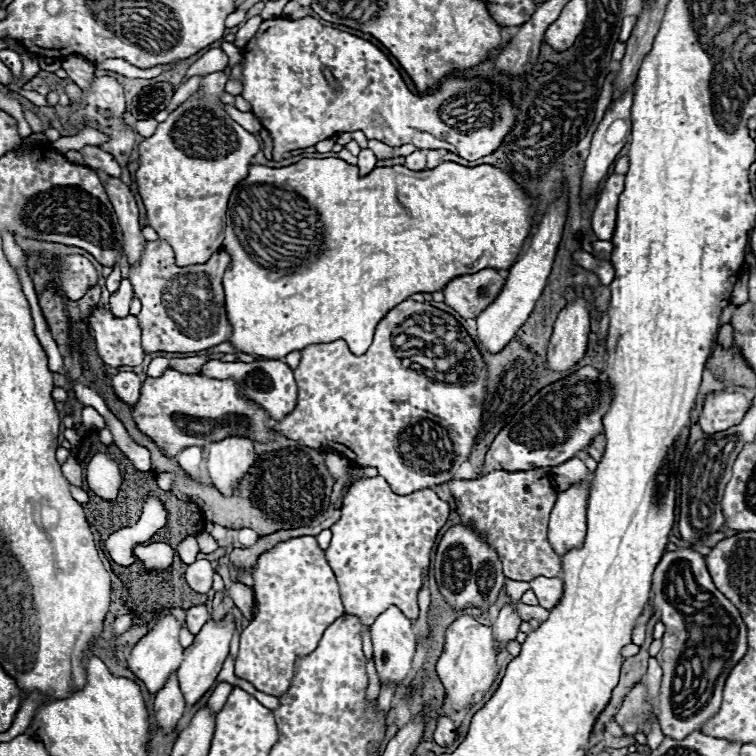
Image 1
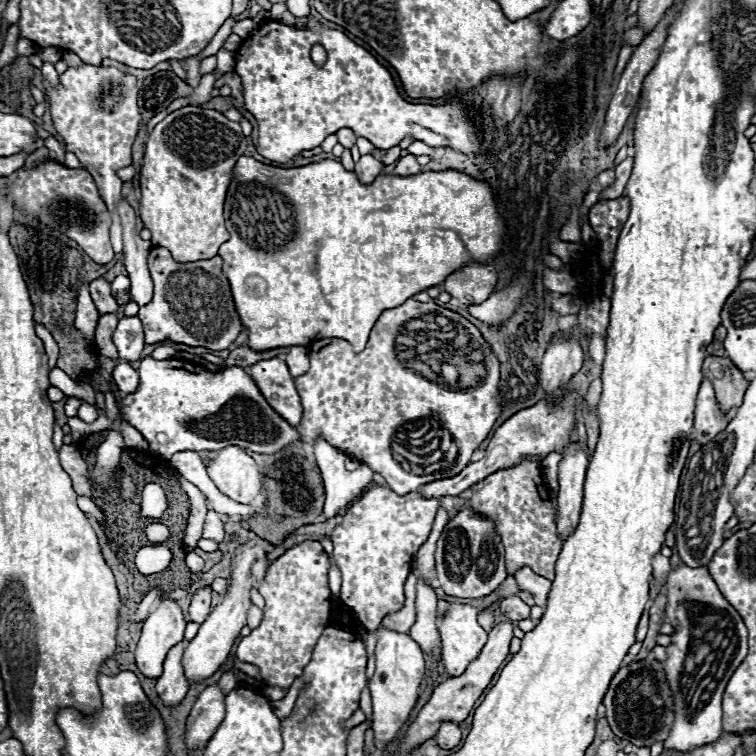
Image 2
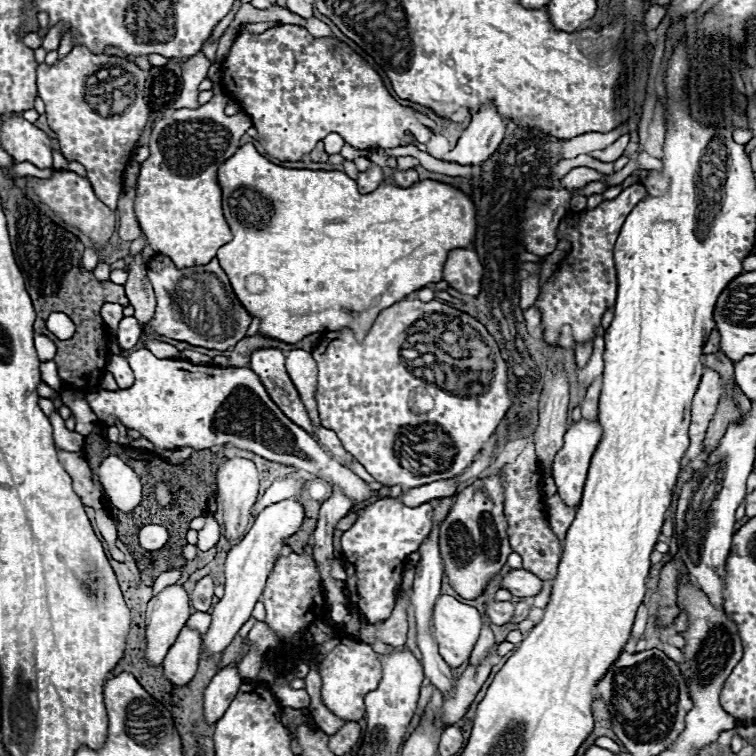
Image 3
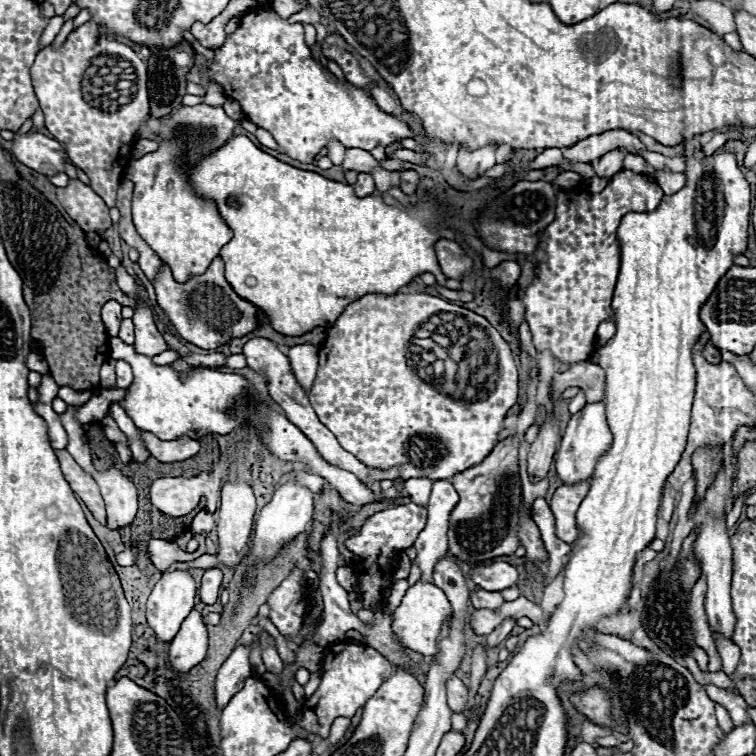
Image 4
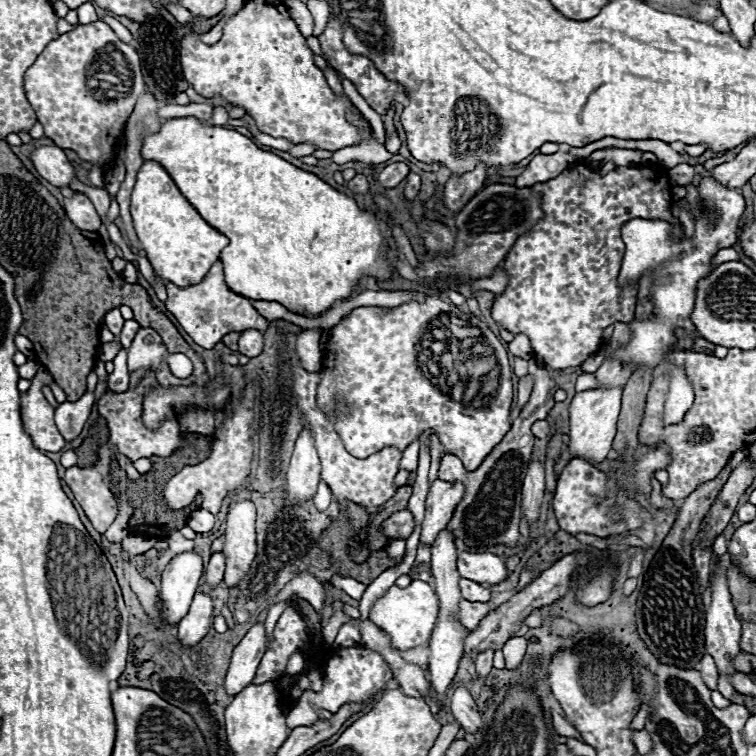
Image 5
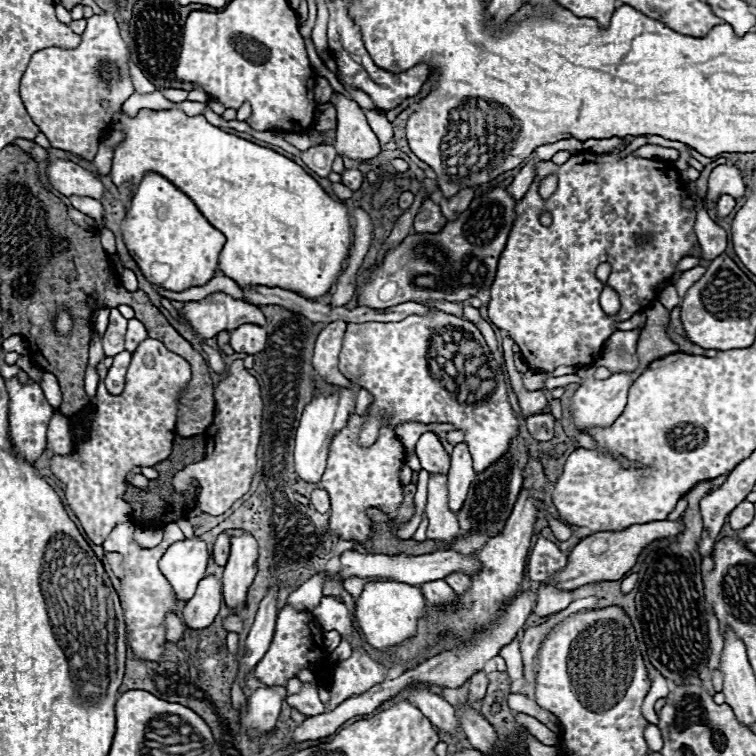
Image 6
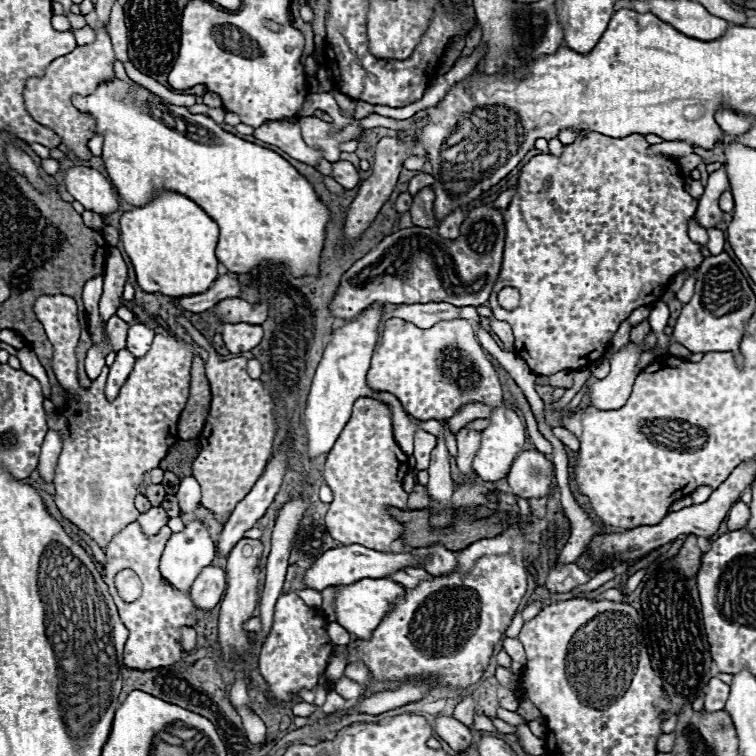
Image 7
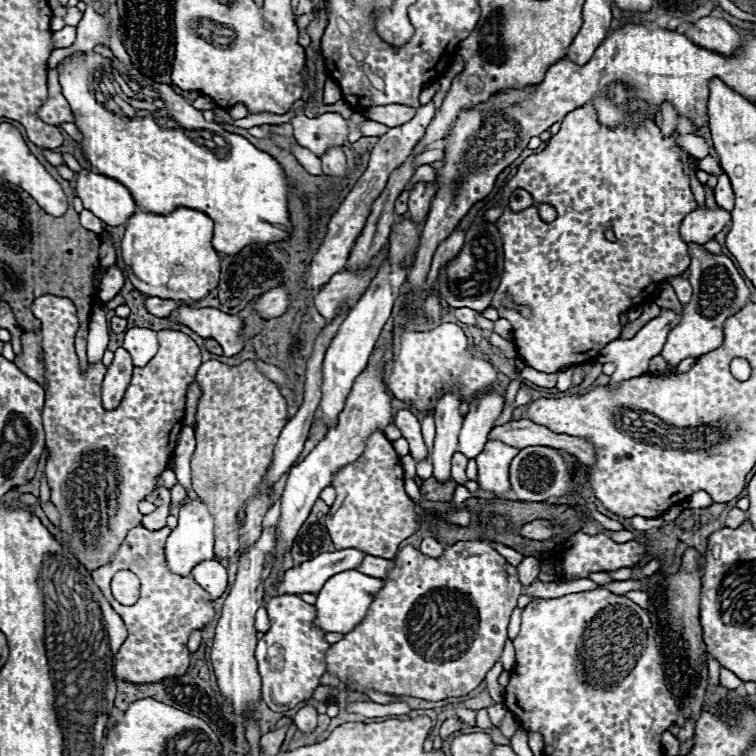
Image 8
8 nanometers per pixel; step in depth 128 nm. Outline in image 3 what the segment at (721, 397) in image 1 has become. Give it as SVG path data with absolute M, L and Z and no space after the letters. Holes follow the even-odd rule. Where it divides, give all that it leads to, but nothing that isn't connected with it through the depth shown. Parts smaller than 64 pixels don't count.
M704 368L702 382L700 382L692 402L689 428L690 448L686 452L688 460L694 460L700 454L702 442L706 438L708 422L712 420L712 414L716 410L716 404L718 404L722 392L724 392L724 388L722 388L722 380L720 380L718 372L710 370L710 368Z

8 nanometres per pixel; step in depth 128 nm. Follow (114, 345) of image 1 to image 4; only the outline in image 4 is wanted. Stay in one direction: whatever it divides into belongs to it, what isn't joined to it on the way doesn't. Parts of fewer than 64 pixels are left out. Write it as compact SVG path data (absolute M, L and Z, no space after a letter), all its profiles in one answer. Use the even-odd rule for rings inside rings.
M130 318L122 320L122 326L120 326L120 334L118 338L124 342L124 344L134 344L134 324Z

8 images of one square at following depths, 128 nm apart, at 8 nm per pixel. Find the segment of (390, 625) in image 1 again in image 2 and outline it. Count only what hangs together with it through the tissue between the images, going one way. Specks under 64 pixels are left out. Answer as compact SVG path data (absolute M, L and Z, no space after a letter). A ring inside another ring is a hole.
M388 628L376 630L376 672L370 680L372 706L374 706L374 738L376 750L384 750L386 744L406 722L410 710L418 700L418 688L424 678L424 654L408 632L396 632Z

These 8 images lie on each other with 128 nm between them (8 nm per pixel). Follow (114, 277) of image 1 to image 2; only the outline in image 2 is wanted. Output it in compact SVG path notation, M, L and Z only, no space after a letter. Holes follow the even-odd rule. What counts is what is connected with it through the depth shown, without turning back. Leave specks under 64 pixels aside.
M82 64L80 68L68 68L64 74L60 74L58 88L50 88L48 82L44 82L44 86L48 90L54 126L58 134L64 138L62 142L66 144L66 150L74 152L82 166L94 176L100 196L104 198L112 214L111 244L115 253L121 253L122 226L117 203L120 200L122 180L116 176L116 170L132 164L132 144L140 126L140 112L136 106L136 78L116 68Z

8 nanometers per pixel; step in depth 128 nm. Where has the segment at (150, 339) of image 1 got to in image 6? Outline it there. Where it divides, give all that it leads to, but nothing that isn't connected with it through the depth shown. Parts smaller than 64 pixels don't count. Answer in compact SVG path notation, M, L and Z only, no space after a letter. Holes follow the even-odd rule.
M214 292L198 302L184 304L180 316L190 324L200 340L216 338L222 330L232 330L240 324L266 324L258 306L236 300L224 292Z

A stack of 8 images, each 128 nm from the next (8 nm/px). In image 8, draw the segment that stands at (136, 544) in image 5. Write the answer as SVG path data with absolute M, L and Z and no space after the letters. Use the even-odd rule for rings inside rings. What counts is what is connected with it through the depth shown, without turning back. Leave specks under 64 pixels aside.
M162 504L142 518L142 526L148 530L160 530L166 526L166 518L168 518L168 504Z

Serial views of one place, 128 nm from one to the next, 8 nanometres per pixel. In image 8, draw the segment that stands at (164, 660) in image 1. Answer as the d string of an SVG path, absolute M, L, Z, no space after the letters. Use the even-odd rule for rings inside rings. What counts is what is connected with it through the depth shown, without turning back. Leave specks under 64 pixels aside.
M190 500L180 506L178 526L166 540L166 564L178 576L190 576L192 568L204 560L214 558L214 520L202 500Z

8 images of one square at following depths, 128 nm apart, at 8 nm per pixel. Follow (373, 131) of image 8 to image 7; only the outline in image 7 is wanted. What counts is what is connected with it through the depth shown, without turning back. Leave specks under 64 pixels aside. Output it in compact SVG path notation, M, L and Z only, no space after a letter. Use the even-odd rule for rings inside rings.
M306 116L306 118L300 118L300 128L302 128L302 138L308 146L314 146L314 148L320 148L324 152L324 158L328 162L336 162L340 160L340 150L338 150L338 144L340 142L346 142L346 140L352 140L358 132L362 132L364 128L360 126L346 126L344 130L340 130L338 134L330 136L330 130L332 130L332 124L328 122L322 122L314 116Z

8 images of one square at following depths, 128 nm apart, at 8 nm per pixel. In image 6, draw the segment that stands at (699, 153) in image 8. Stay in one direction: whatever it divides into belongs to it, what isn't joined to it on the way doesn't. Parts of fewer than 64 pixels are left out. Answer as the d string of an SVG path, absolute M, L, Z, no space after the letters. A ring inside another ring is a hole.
M640 146L638 150L632 152L634 156L640 156L640 158L648 158L648 160L676 160L678 158L678 150L674 148L662 148L662 146Z

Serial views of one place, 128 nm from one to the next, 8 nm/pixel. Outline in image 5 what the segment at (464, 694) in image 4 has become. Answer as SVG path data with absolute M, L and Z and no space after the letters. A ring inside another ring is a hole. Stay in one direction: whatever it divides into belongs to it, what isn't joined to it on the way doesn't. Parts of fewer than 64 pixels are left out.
M458 686L452 694L452 700L450 700L450 710L456 718L456 722L466 730L466 732L476 732L482 728L482 718L480 718L480 712L474 704L474 698L470 696L468 688L464 686Z

